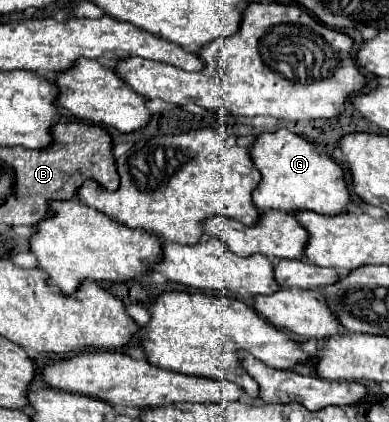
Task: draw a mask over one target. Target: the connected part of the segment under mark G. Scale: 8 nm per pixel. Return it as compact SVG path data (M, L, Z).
M281 127L275 133L257 137L251 149L251 159L263 179L253 191L253 201L261 211L315 211L321 215L341 215L351 203L351 189L345 169L325 153L319 153L313 143Z

